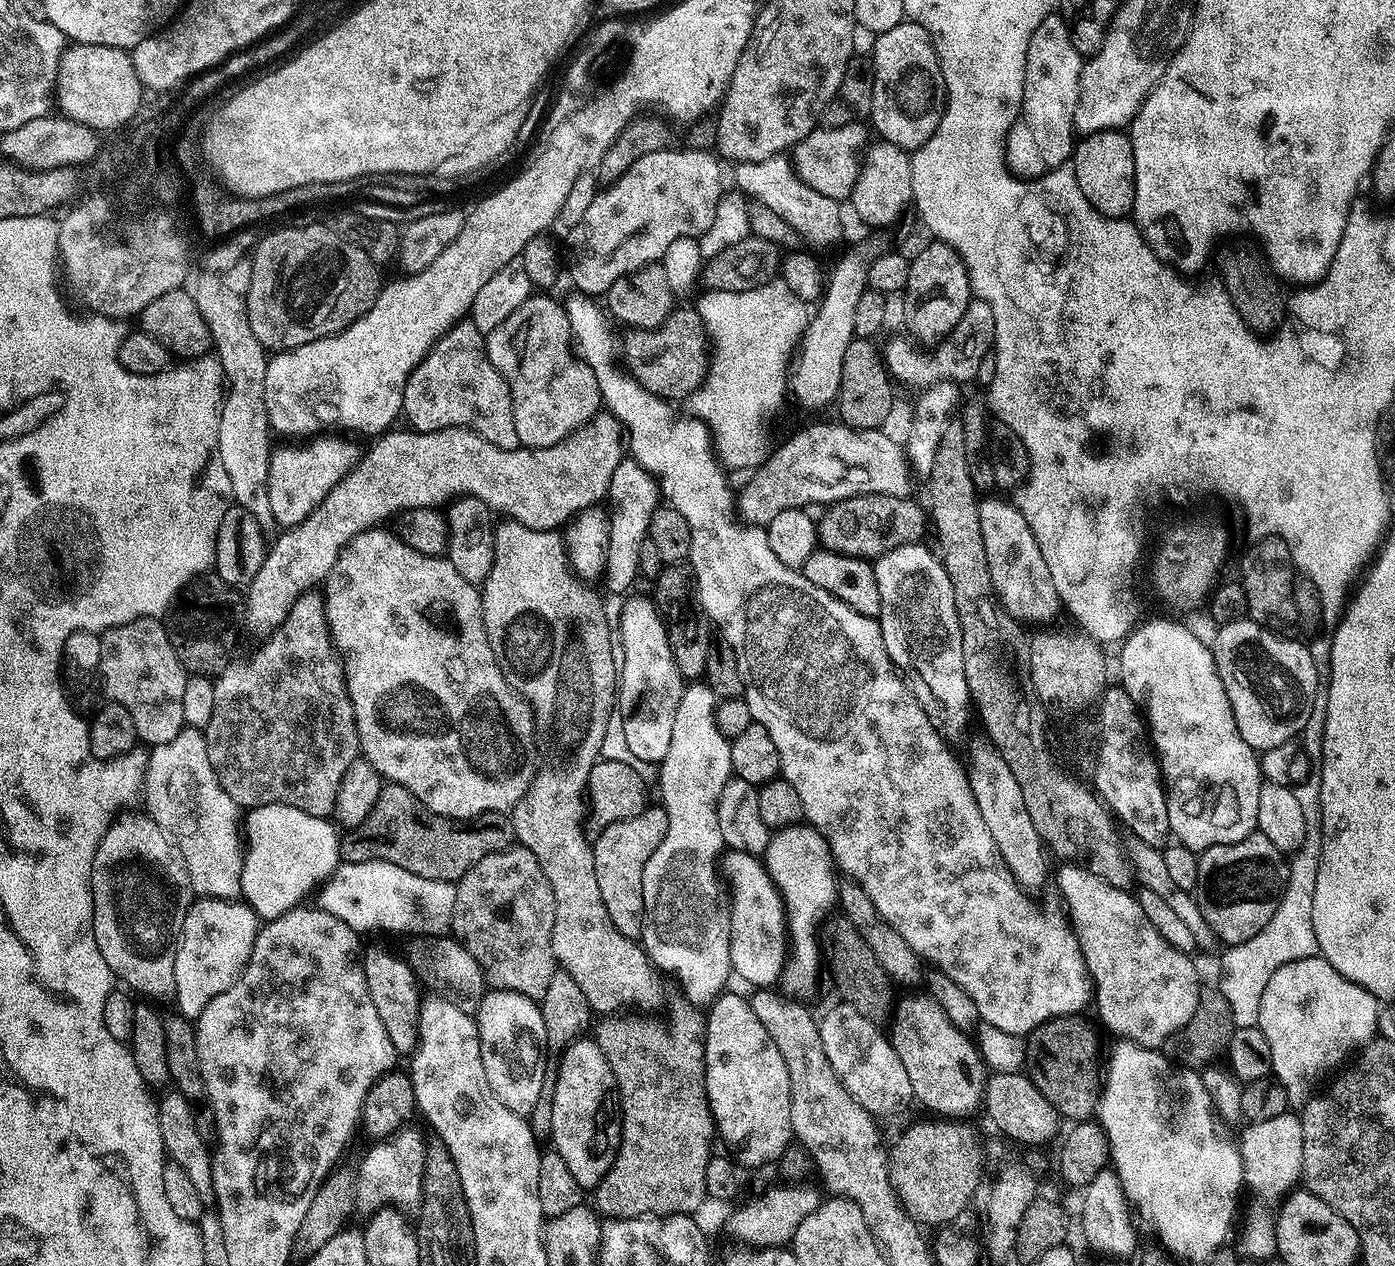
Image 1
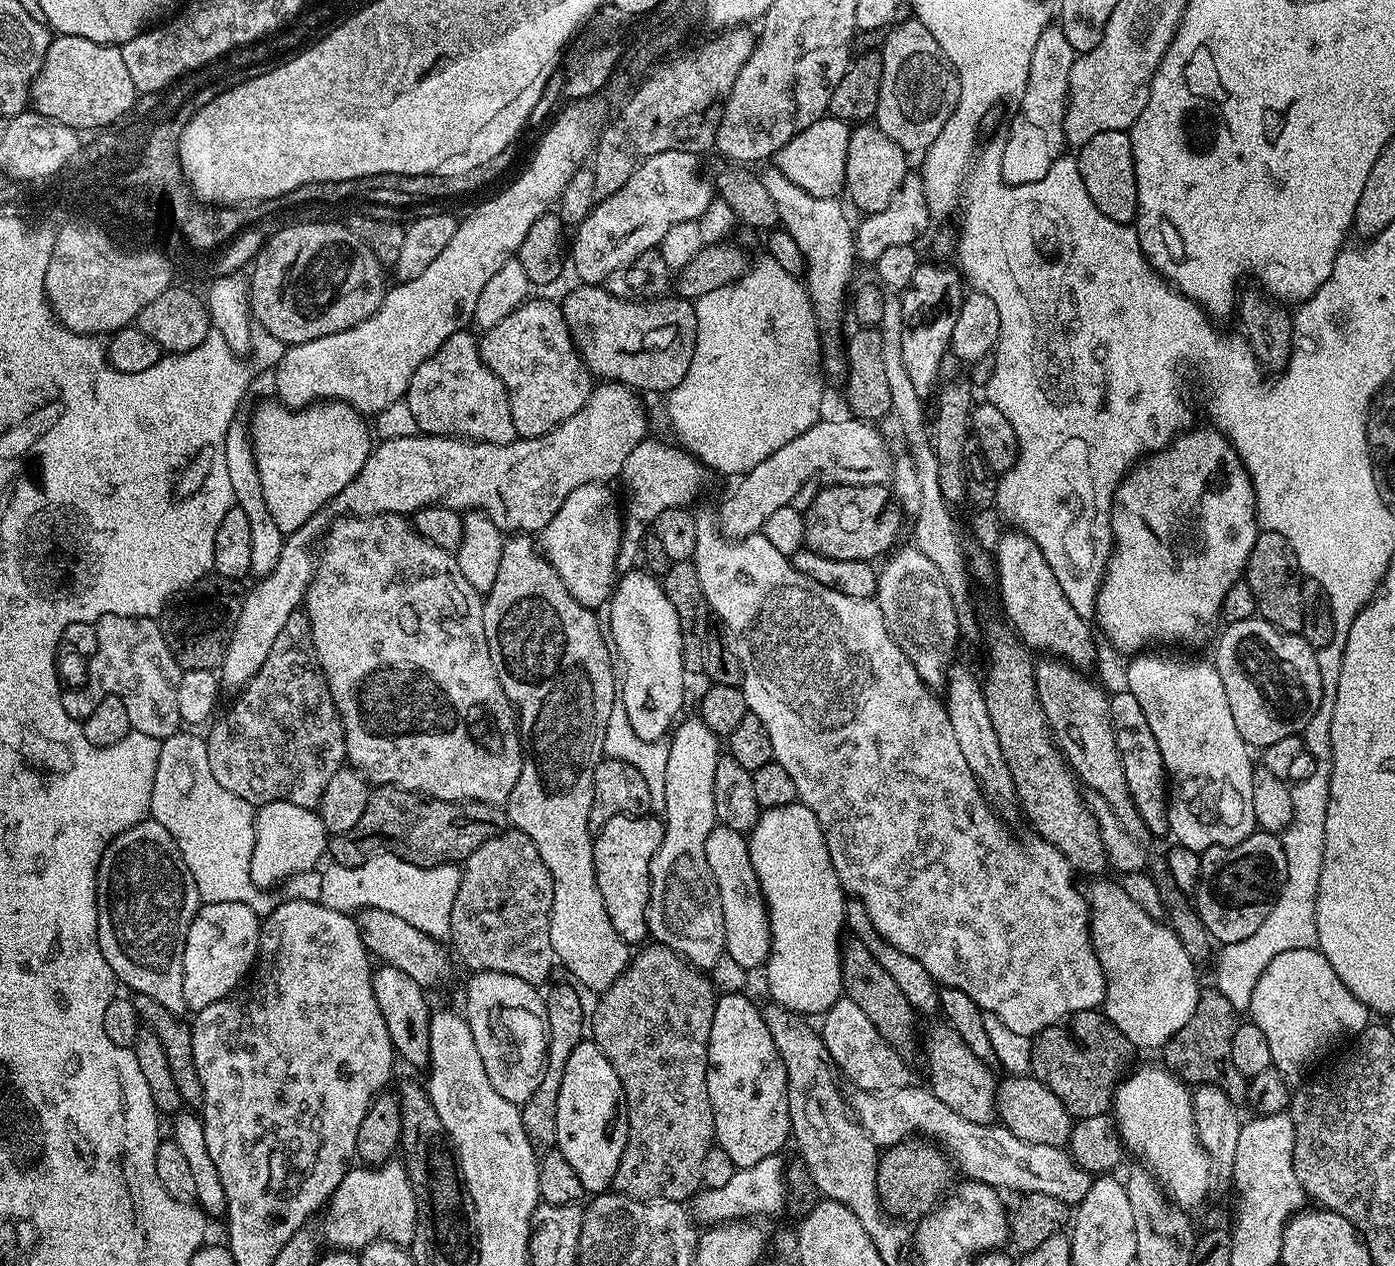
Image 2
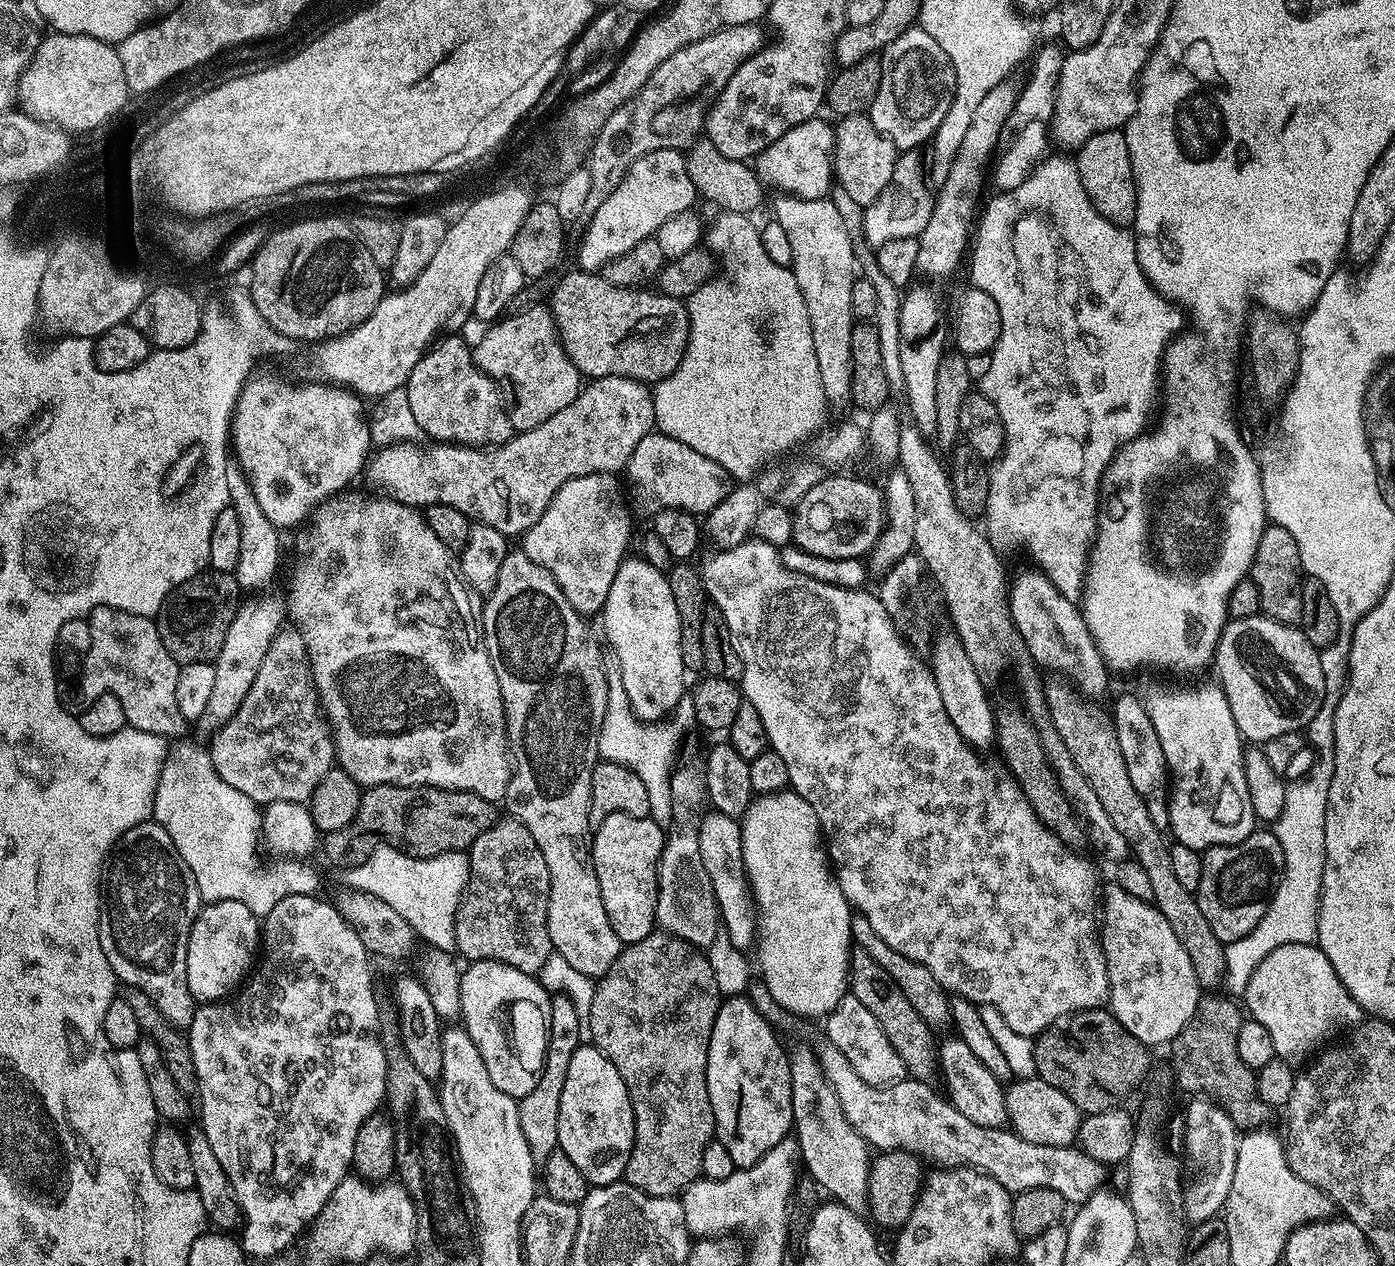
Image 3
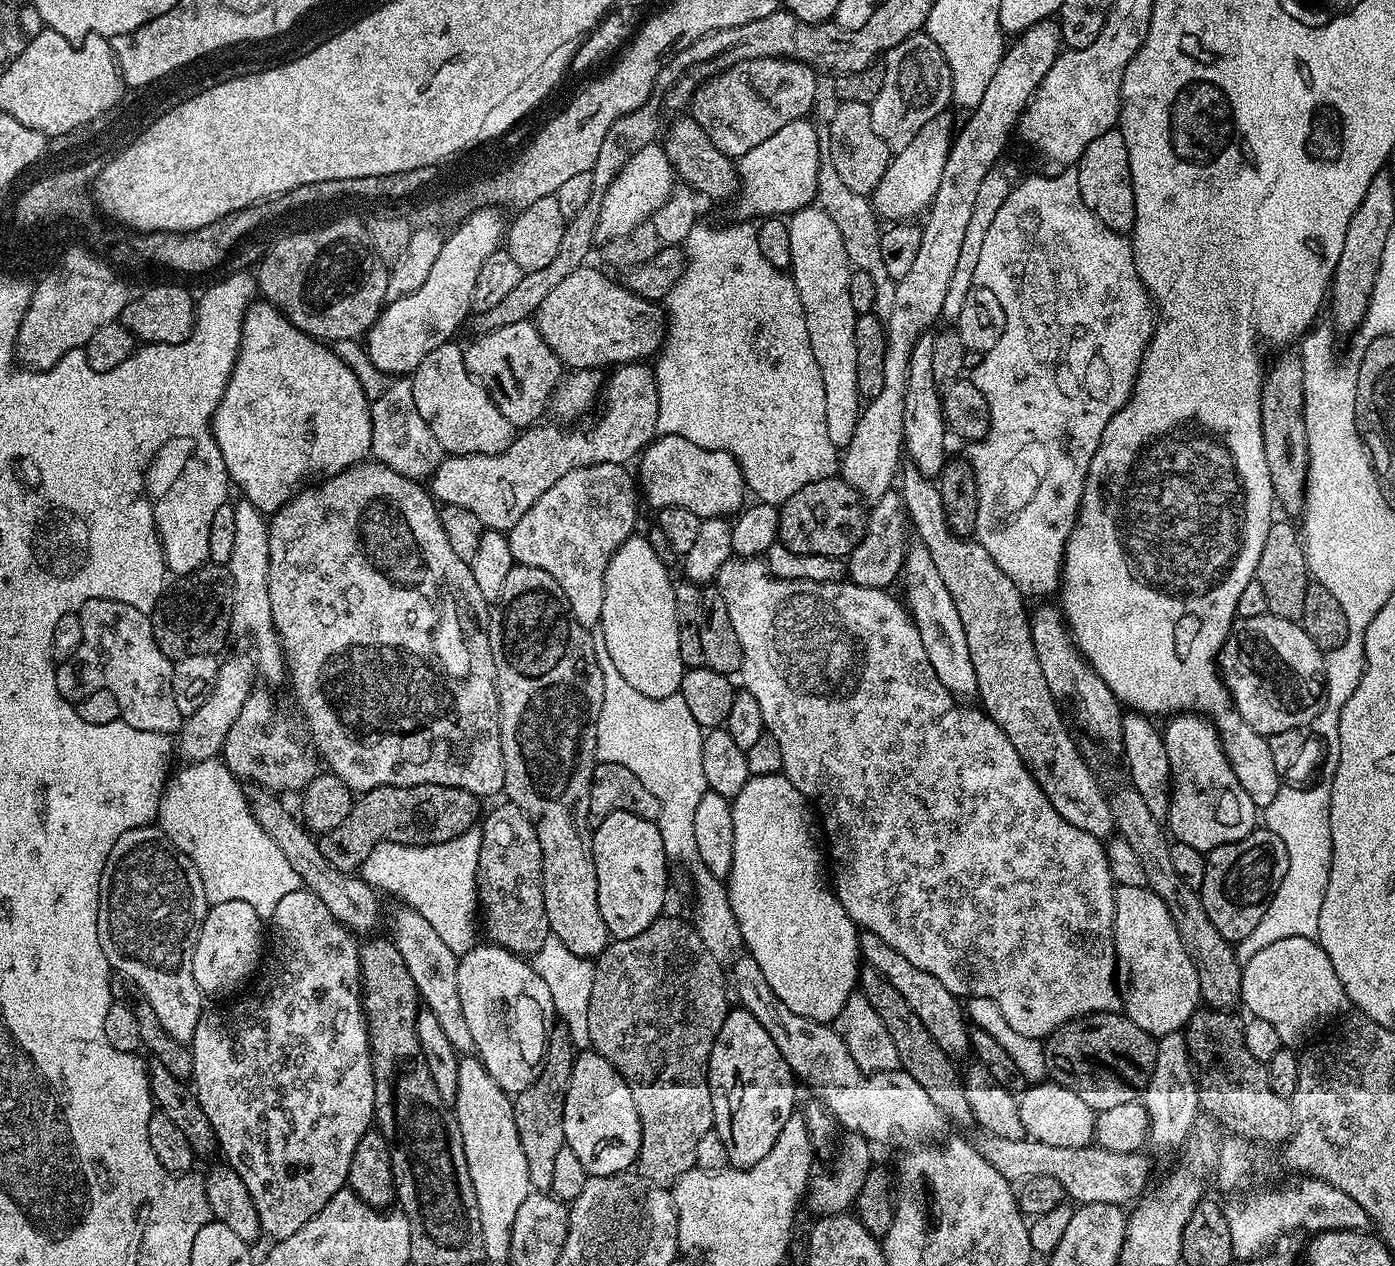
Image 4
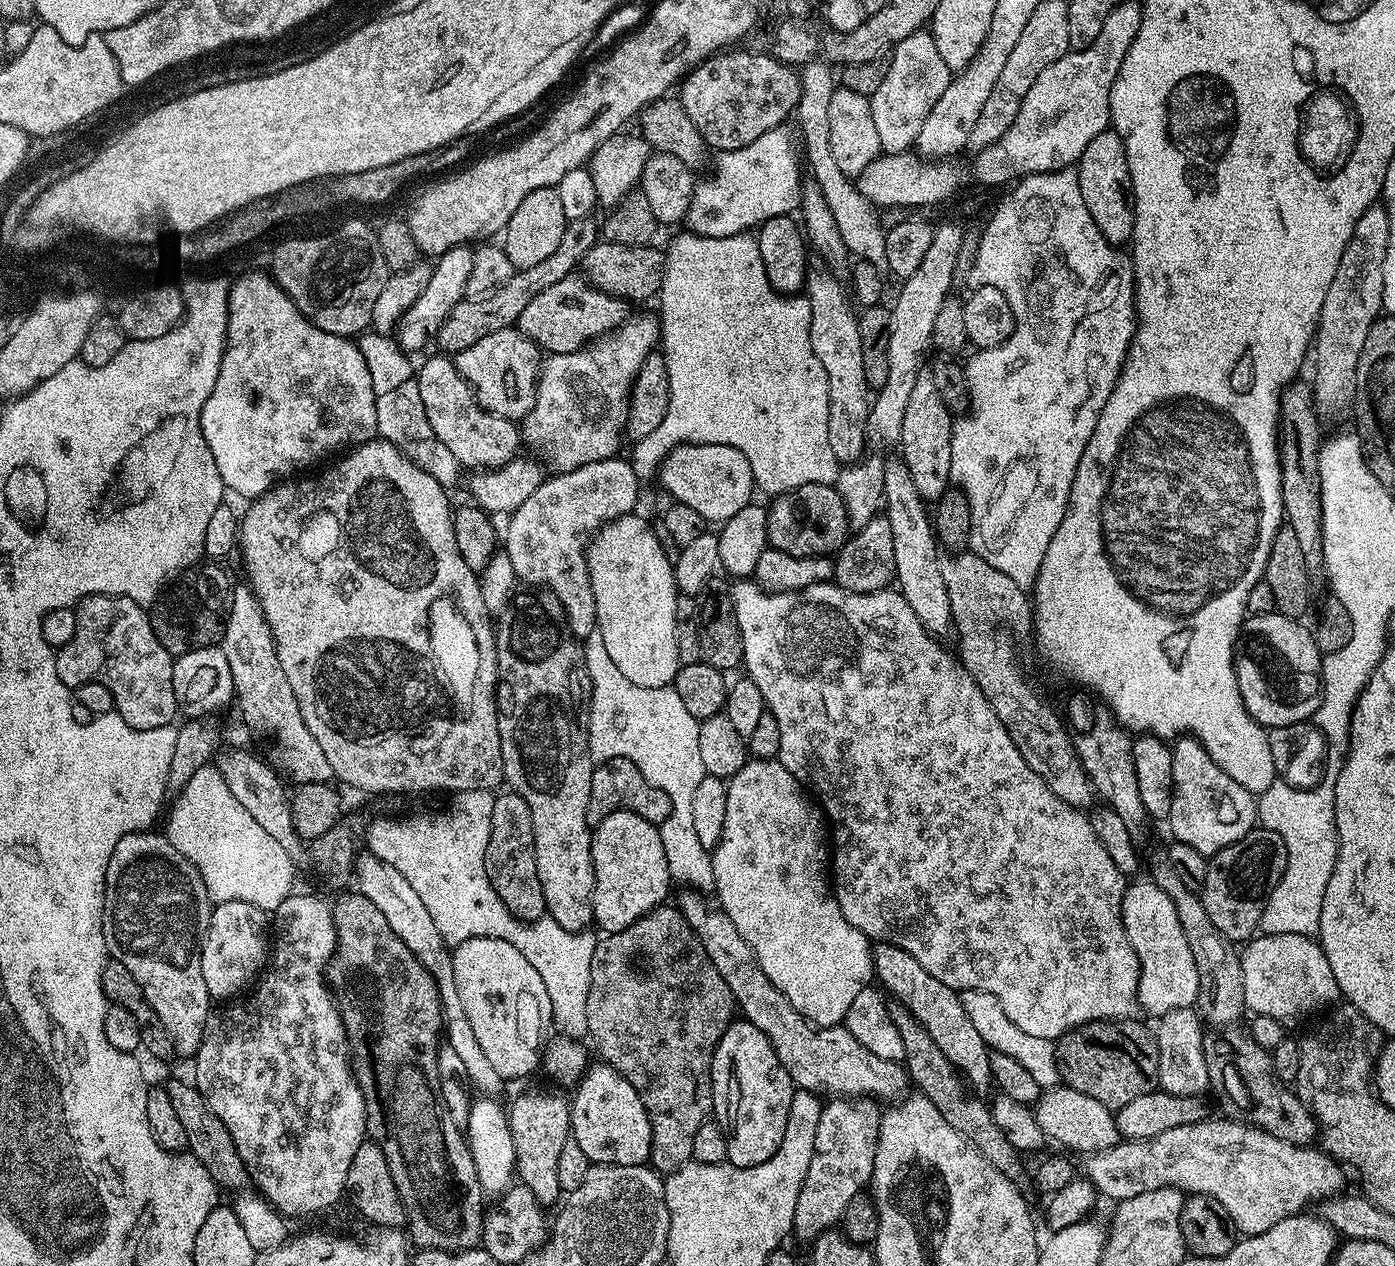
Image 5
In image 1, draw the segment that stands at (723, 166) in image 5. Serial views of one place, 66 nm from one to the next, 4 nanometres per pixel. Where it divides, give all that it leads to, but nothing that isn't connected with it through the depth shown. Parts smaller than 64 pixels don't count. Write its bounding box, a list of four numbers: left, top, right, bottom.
[790,123,865,202]

